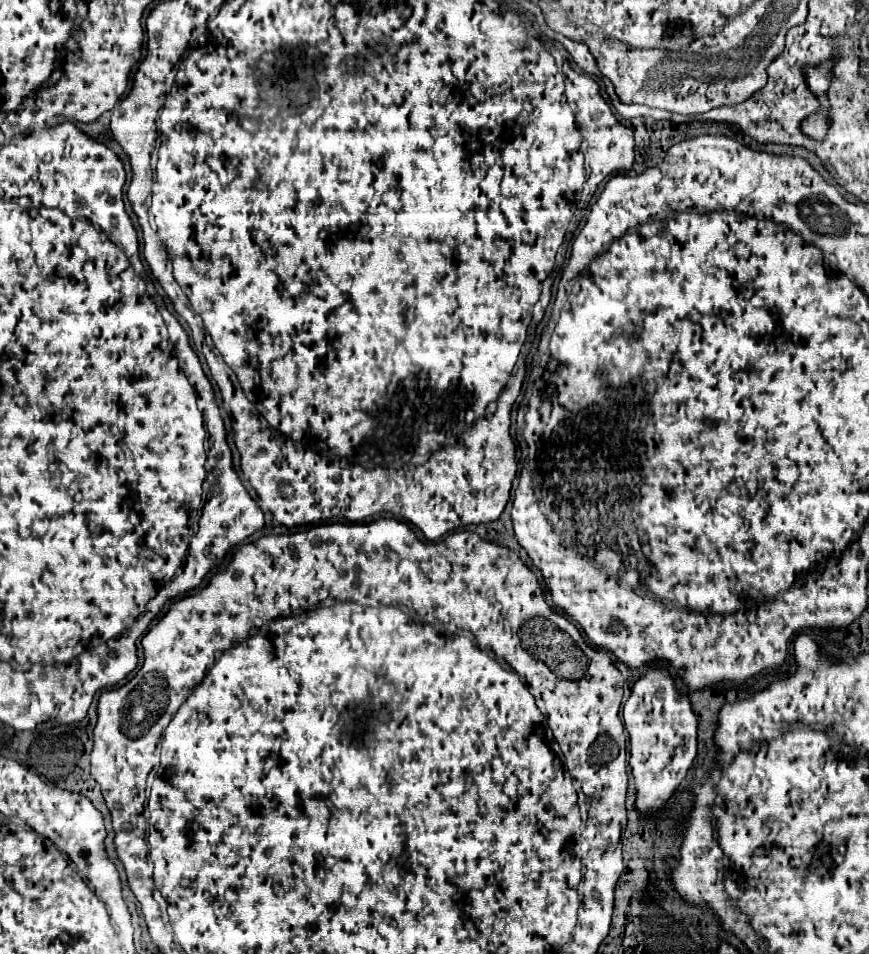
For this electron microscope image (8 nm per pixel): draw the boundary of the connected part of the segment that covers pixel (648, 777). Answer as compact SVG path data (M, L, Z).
M651 666L633 686L623 706L623 722L631 738L629 764L637 784L635 802L643 814L651 814L669 800L697 756L697 718L689 698L677 690L669 670Z

